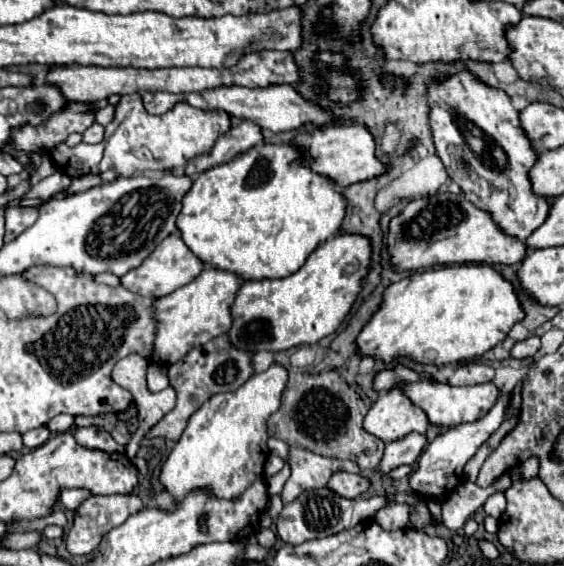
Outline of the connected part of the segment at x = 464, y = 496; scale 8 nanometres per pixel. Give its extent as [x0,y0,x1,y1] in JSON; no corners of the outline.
[441,475,511,531]

